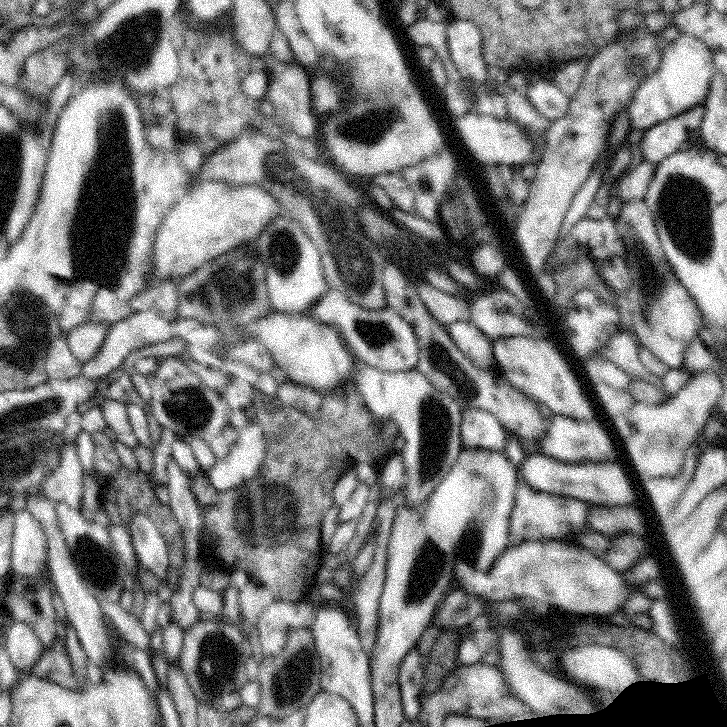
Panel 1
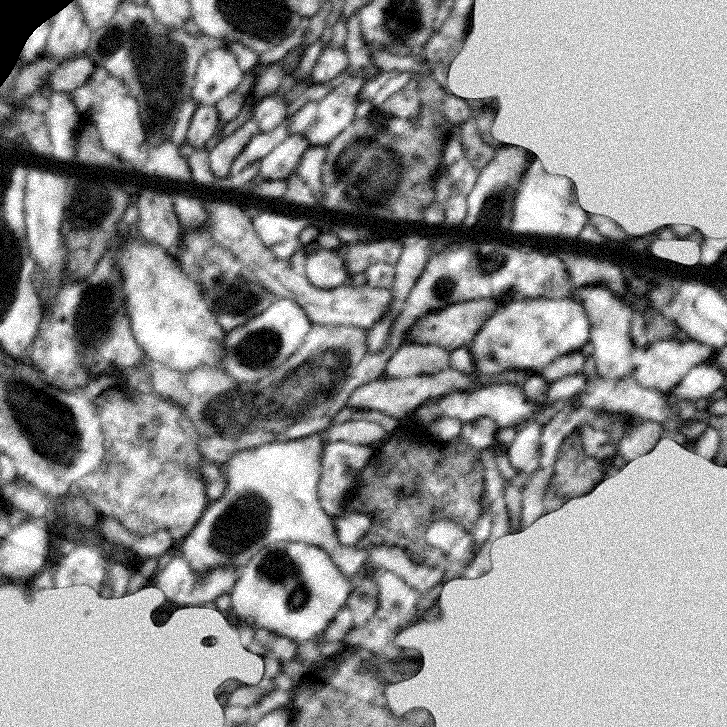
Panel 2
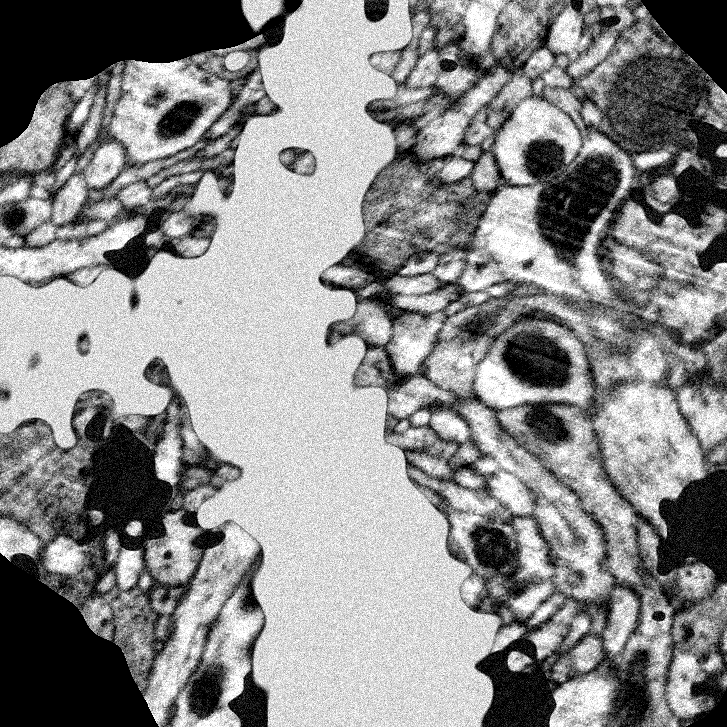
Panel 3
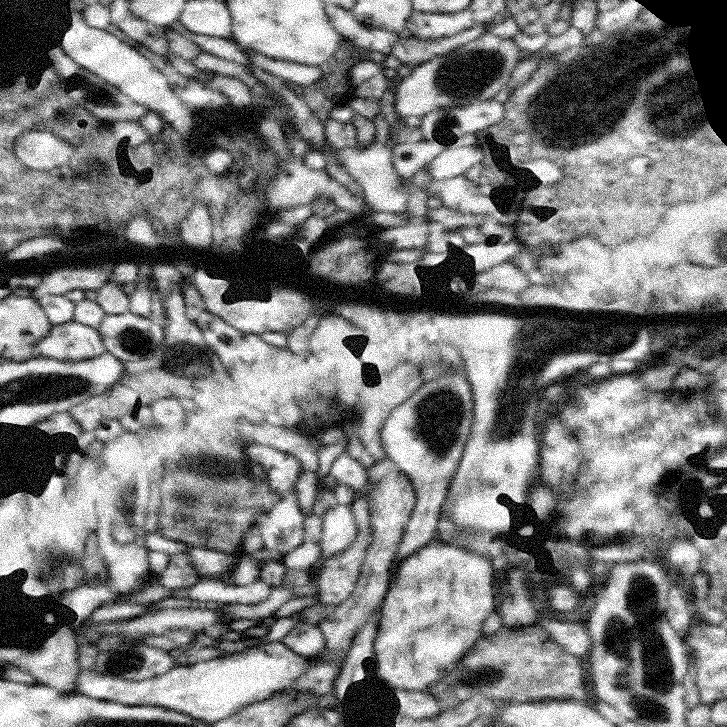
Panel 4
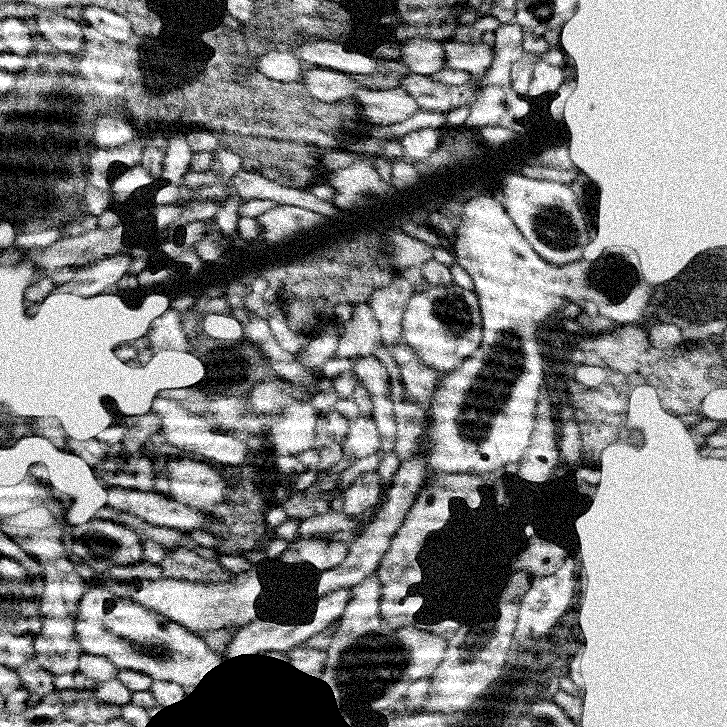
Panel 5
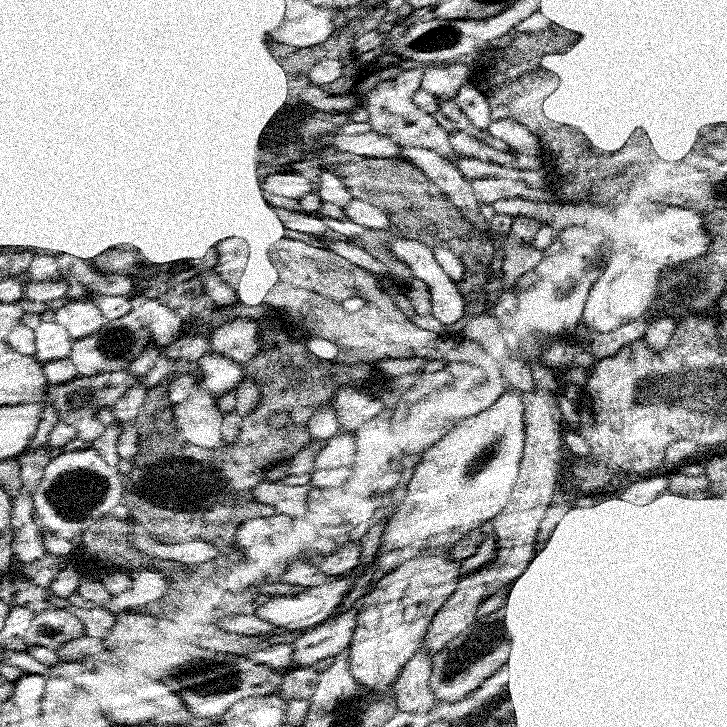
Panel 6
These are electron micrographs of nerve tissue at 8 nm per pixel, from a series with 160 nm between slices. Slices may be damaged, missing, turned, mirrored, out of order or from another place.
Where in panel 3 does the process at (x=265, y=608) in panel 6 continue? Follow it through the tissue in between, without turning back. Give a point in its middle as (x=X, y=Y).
(x=622, y=611)

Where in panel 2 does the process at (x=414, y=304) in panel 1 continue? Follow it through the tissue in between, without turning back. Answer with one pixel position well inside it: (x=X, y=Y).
(x=453, y=272)

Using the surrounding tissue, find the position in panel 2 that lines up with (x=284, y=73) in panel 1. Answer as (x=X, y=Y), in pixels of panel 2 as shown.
(x=186, y=503)

